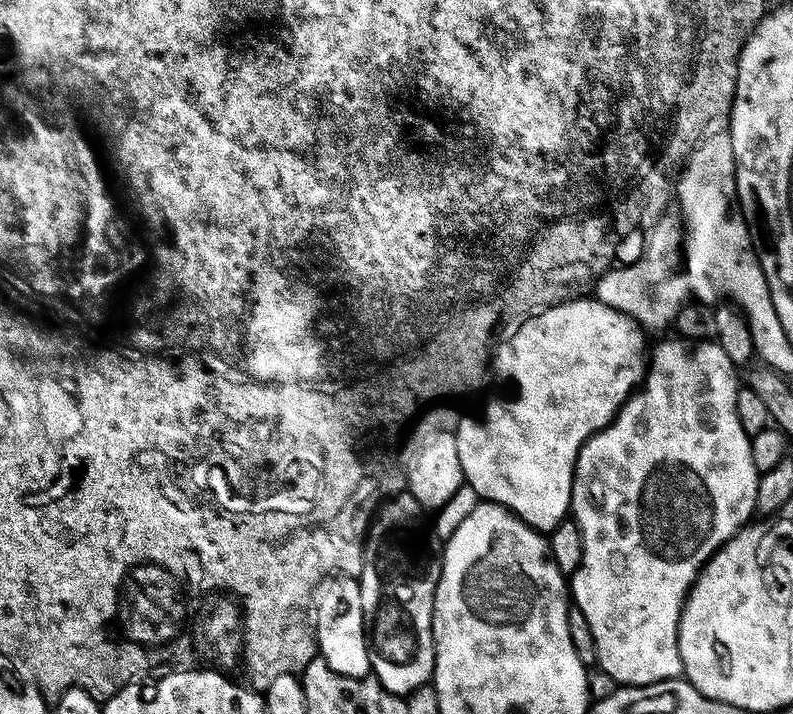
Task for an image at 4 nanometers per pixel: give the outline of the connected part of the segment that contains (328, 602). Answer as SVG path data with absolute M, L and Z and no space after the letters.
M334 576L319 585L320 597L314 600L314 644L320 647L319 659L330 670L358 679L372 671L368 657L368 638L364 631L360 581L353 577L351 580L348 576Z

